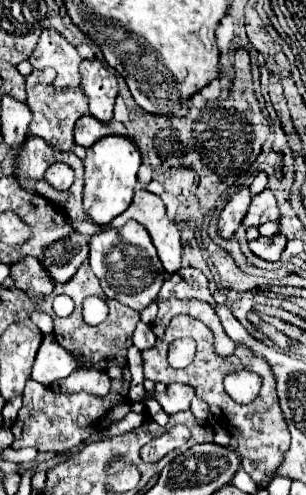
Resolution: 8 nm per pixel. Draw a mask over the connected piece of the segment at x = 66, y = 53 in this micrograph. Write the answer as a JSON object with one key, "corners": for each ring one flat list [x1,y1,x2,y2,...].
{"corners":[[52,28,42,30,38,46,34,48,34,52,28,60,38,70,44,70,44,68,56,70,56,80,52,82,54,88,58,88,58,90,80,88,78,64,82,62,82,58,76,52,76,48,56,30,52,30]]}

